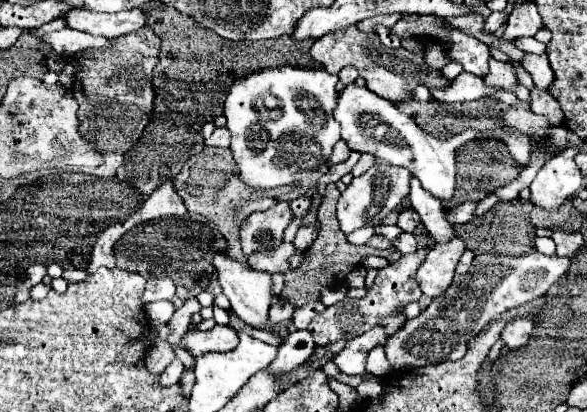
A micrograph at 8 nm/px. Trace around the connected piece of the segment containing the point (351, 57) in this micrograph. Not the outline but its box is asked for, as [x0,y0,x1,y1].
[309,26,449,102]

